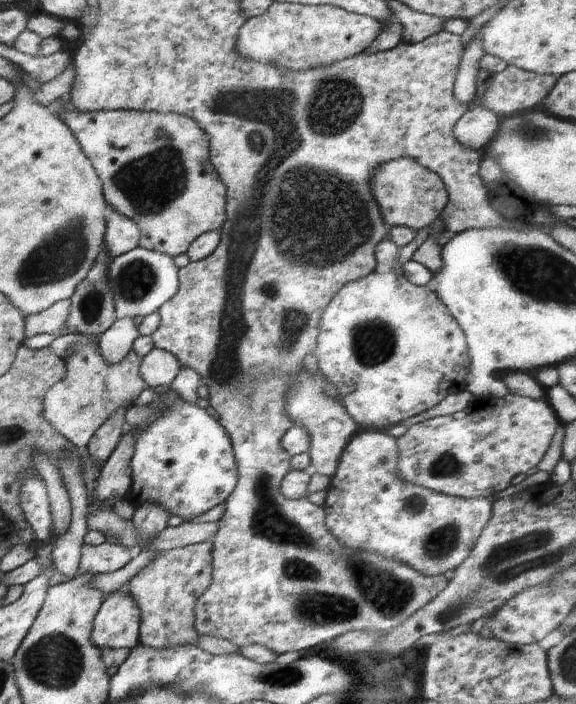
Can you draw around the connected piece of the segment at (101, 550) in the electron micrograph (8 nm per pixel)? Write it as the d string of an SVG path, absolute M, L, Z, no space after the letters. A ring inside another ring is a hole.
M105 540L98 546L84 543L81 546L79 569L76 575L116 572L130 562L132 555L133 552L114 542Z

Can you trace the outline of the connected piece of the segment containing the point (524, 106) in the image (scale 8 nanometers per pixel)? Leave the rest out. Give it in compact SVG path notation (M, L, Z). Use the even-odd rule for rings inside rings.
M506 65L494 75L494 81L482 102L499 117L511 115L538 106L556 81L557 77L552 75Z

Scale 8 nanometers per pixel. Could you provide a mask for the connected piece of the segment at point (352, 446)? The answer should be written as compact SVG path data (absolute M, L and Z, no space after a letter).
M363 430L362 434L351 438L344 447L338 468L325 492L322 507L327 516L325 525L328 532L342 545L403 562L429 577L455 570L468 558L477 538L490 520L493 499L453 497L401 481L395 469L397 460L397 439L389 436L386 430Z

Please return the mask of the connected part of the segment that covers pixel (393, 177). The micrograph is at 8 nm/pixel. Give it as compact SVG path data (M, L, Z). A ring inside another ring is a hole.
M406 157L393 160L372 171L371 187L388 226L407 226L416 232L442 216L449 201L448 191L440 175Z

